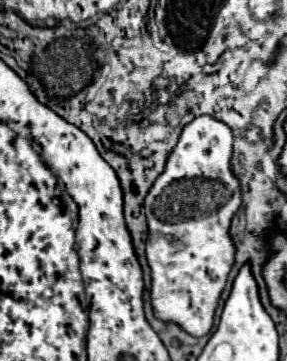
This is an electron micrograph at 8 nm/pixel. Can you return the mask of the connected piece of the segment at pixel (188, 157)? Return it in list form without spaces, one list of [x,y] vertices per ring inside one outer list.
[[[198,116],[182,128],[164,172],[144,198],[148,222],[146,258],[152,270],[154,316],[180,326],[196,338],[212,330],[220,294],[234,264],[234,246],[230,246],[228,228],[230,218],[242,204],[242,194],[230,170],[230,156],[230,128],[212,116]]]

